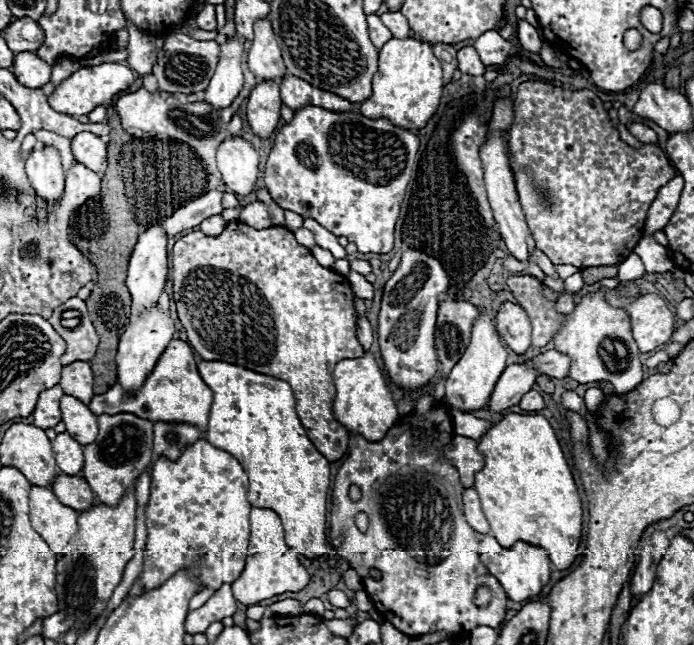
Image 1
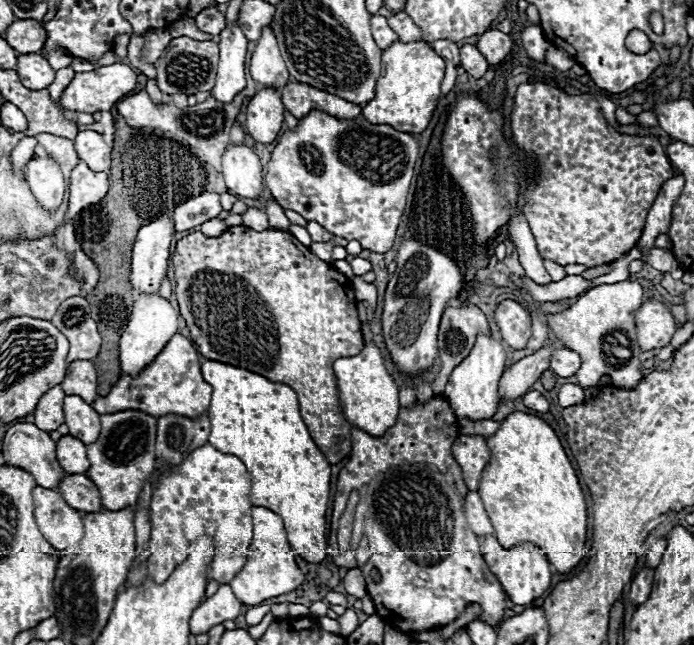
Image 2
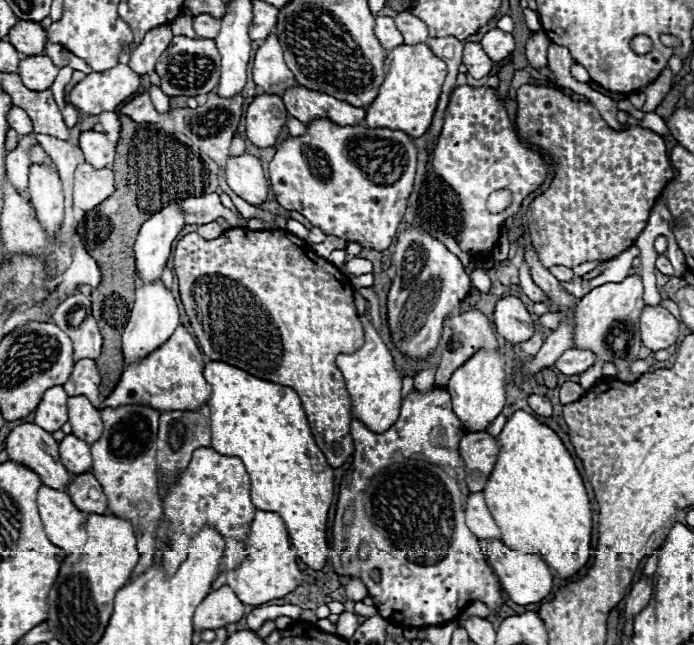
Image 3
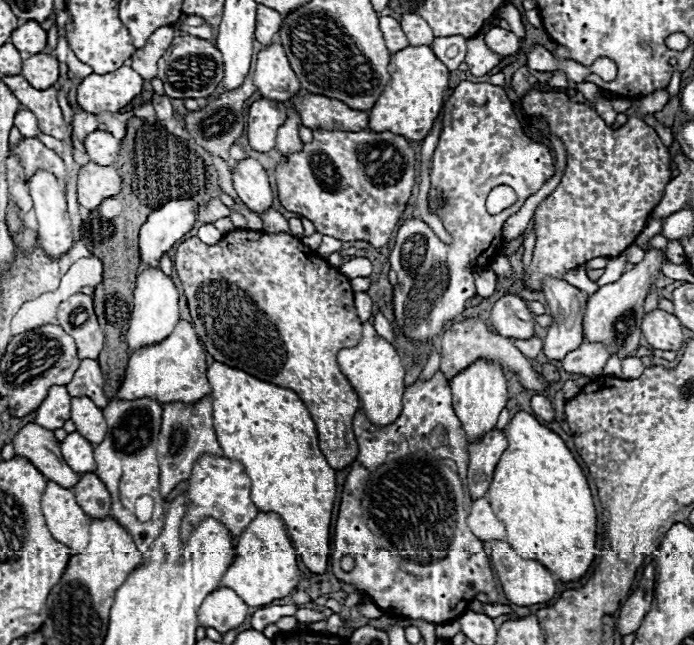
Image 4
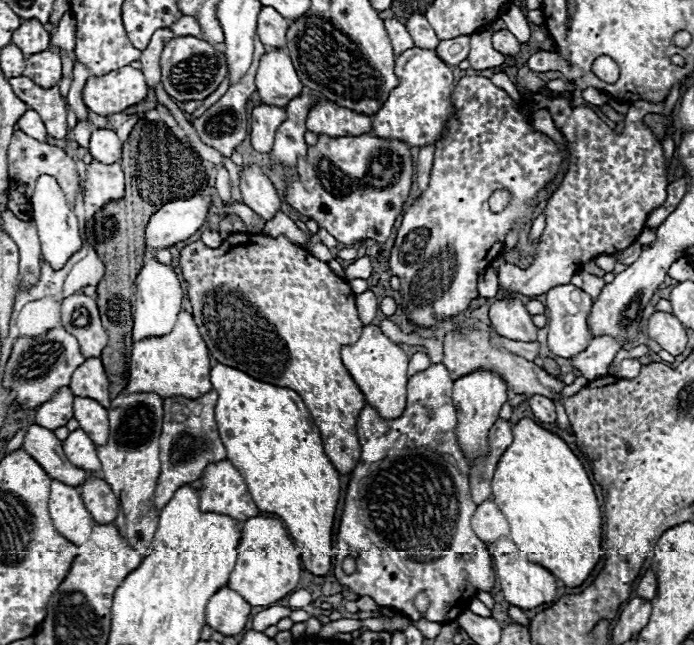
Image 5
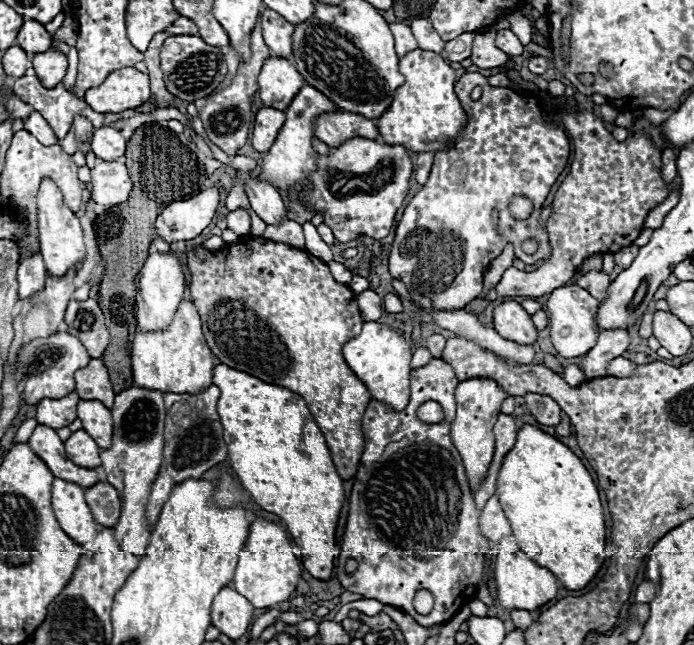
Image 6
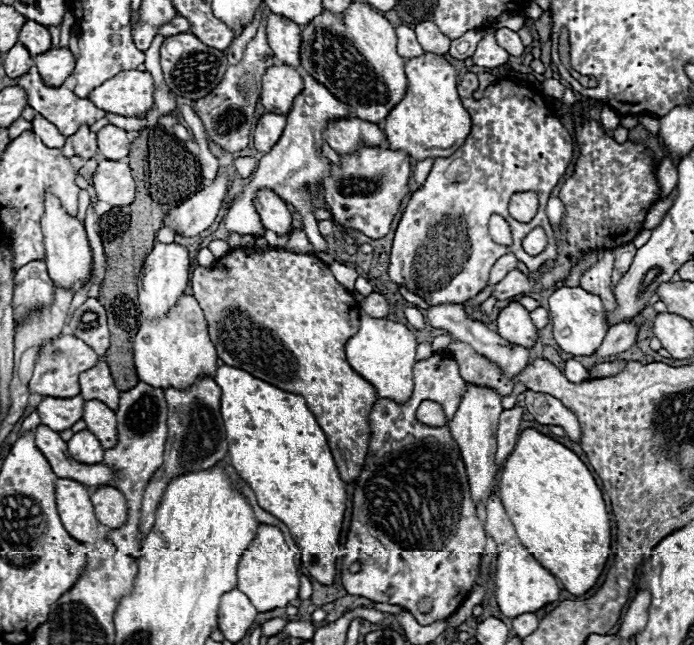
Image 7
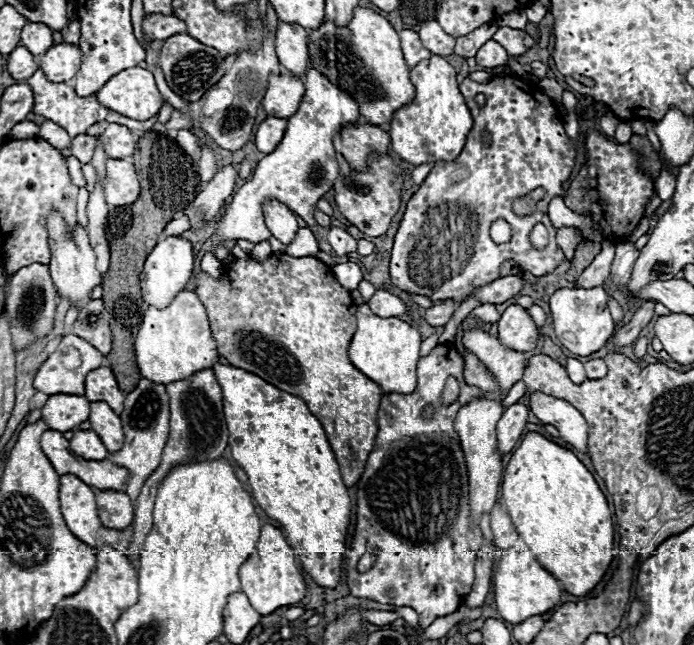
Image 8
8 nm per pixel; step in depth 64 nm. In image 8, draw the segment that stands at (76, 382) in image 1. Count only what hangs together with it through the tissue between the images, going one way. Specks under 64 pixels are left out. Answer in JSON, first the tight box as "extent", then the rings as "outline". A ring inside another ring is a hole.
{"extent":[86,366,126,414],"outline":[[[100,366],[86,376],[86,398],[90,402],[108,402],[116,414],[122,414],[126,394],[118,388],[114,372],[108,366]]]}

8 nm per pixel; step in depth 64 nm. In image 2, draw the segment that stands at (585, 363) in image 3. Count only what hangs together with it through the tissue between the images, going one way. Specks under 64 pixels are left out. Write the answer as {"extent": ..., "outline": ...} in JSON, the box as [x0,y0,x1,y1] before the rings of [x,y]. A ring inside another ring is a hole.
{"extent":[550,348,582,378],"outline":[[[562,348],[562,350],[554,352],[554,356],[550,360],[550,370],[556,376],[562,376],[562,378],[574,376],[580,366],[582,366],[580,354],[576,354],[574,350],[568,350],[568,348]]]}

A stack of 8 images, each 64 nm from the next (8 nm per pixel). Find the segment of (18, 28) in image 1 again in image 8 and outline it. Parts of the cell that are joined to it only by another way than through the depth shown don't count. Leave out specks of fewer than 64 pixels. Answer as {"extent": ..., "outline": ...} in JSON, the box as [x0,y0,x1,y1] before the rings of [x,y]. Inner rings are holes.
{"extent":[22,22,54,56],"outline":[[[28,22],[26,28],[22,30],[22,46],[26,46],[34,56],[48,52],[48,48],[54,44],[52,42],[52,28],[46,24],[34,24]]]}

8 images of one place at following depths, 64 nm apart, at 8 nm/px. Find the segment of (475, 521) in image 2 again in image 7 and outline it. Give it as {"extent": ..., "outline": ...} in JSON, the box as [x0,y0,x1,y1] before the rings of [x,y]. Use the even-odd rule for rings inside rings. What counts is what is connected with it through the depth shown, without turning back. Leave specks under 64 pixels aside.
{"extent":[486,496,516,546],"outline":[[[492,496],[488,506],[486,506],[486,512],[488,512],[488,520],[486,520],[486,532],[494,538],[494,542],[498,546],[502,546],[504,542],[508,540],[514,540],[516,538],[516,532],[514,532],[514,526],[508,518],[508,514],[504,512],[504,506],[500,502],[498,496]]]}

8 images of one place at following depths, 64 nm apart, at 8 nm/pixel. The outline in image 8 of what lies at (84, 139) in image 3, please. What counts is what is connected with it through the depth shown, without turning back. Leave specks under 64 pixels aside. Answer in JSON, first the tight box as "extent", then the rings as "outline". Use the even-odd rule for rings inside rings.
{"extent":[102,124,136,160],"outline":[[[110,124],[104,132],[102,132],[102,142],[106,146],[106,154],[110,158],[122,160],[128,156],[134,156],[136,152],[136,138],[132,134],[132,130],[128,130],[126,126],[120,124]]]}

